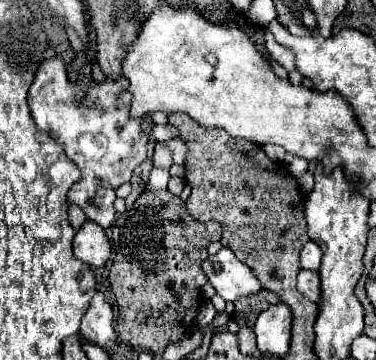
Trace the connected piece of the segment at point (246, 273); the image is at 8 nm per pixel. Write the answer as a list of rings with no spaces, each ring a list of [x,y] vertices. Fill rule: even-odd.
[[[220,248],[214,256],[208,256],[202,264],[208,282],[226,300],[234,302],[240,296],[250,296],[262,290],[262,284],[252,270],[240,262],[230,248]]]

